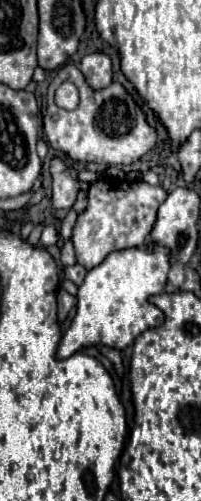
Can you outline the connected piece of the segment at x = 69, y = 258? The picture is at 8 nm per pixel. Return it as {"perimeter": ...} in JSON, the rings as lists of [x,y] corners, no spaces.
{"perimeter":[[[71,239],[65,241],[65,245],[63,245],[63,249],[61,249],[61,263],[63,263],[65,267],[75,265],[75,249],[73,249]]]}

